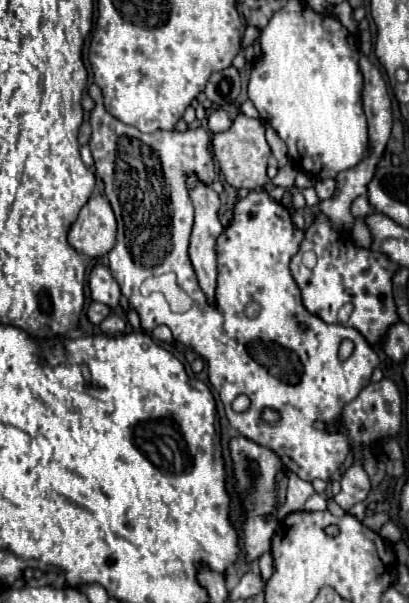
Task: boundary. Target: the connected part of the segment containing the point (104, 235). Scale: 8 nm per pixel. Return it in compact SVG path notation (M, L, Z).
M91 196L69 230L69 244L89 258L101 258L115 246L115 216L105 196Z

